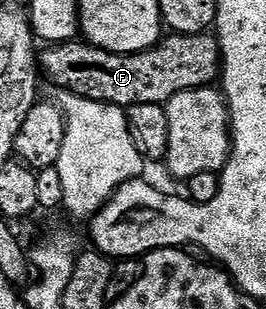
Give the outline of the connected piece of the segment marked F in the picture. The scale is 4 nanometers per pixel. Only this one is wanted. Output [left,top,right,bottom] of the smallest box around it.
[40,32,222,107]

